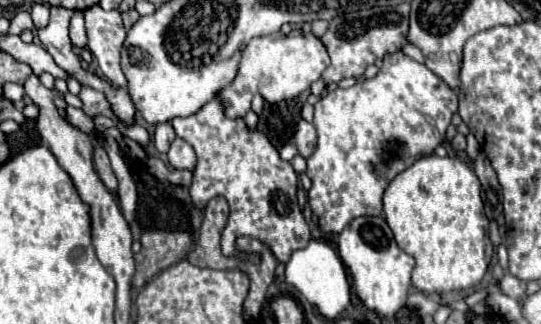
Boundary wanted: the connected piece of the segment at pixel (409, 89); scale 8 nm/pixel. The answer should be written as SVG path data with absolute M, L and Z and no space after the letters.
M393 52L383 58L379 74L371 80L357 82L343 90L337 88L319 98L315 104L313 126L319 126L319 148L307 158L307 176L313 180L309 190L309 206L319 216L319 228L325 234L339 234L353 218L381 216L381 196L387 184L417 158L433 154L445 142L451 116L457 112L457 92L449 88L425 64L415 62L403 52Z

